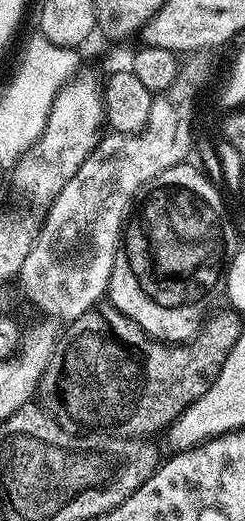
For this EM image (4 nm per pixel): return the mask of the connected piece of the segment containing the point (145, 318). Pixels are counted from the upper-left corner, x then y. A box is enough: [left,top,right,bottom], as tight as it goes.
[107,236,205,344]

